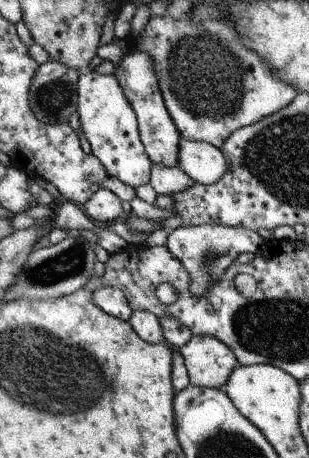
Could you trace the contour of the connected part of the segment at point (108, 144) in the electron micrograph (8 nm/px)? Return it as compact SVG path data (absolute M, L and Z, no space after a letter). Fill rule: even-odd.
M94 70L80 73L75 86L79 123L91 153L100 161L109 176L114 176L133 189L146 184L151 164L140 142L137 120L113 74L102 75Z

